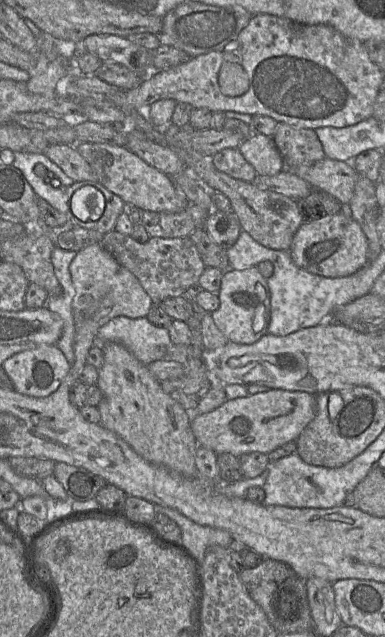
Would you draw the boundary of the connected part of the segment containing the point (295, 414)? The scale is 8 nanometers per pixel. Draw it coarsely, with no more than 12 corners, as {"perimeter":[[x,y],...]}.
{"perimeter":[[270,389],[193,415],[199,446],[240,457],[296,441],[315,395]]}

